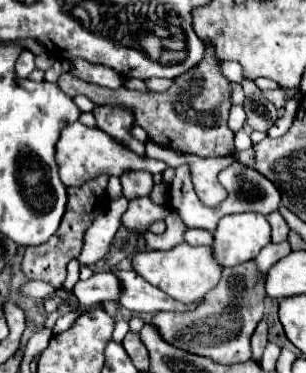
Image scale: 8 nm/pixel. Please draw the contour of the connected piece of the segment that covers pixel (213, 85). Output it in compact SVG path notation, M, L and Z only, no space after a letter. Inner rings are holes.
M206 42L206 54L188 72L176 76L172 80L172 86L158 94L158 92L138 92L138 90L128 90L126 86L120 86L116 90L104 88L92 82L84 82L76 78L74 74L66 72L60 76L58 86L68 94L84 94L96 104L122 104L130 106L136 114L136 124L142 126L150 140L172 148L182 154L196 154L202 158L208 156L234 156L234 132L228 128L228 110L232 106L230 102L230 80L220 72L220 60L216 58L216 48Z

